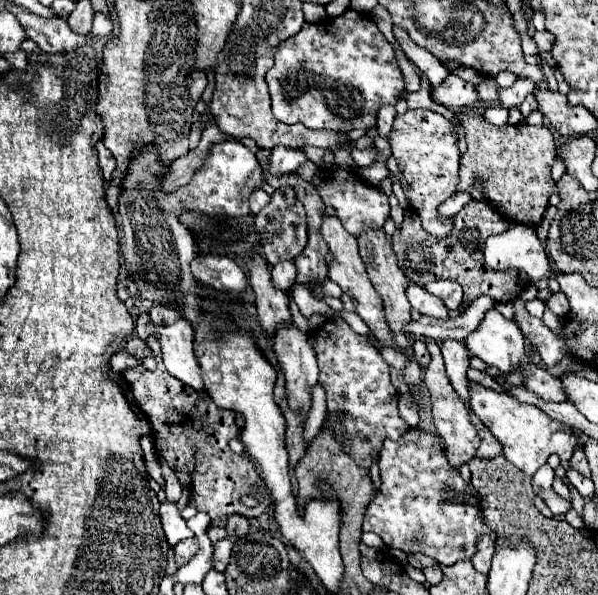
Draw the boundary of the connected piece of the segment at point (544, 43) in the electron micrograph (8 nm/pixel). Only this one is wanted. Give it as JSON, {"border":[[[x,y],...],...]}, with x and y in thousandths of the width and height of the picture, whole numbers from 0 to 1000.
{"border":[[[896,52],[893,55],[893,69],[896,69],[903,86],[920,86],[923,76],[926,76],[926,59],[916,55],[916,52]]]}

